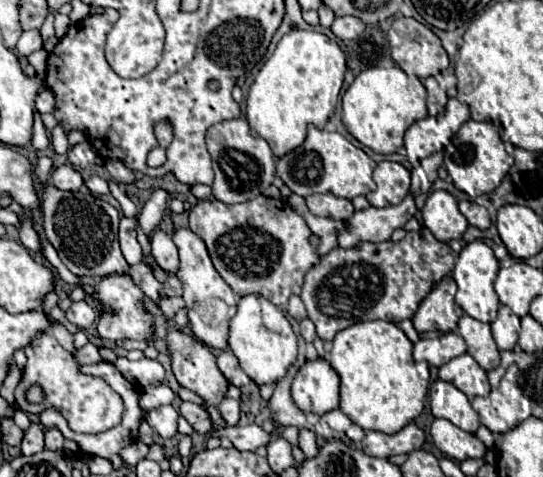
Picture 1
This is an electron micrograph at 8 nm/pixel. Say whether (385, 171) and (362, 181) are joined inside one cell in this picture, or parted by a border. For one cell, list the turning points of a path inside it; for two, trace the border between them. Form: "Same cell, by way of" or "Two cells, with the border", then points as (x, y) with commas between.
Two cells, with the border (366, 196), (376, 189), (375, 181), (373, 181), (373, 171), (375, 170), (376, 164)

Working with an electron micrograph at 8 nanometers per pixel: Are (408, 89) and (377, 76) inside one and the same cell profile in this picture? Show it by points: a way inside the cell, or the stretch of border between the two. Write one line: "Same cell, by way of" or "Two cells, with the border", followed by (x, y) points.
Same cell, by way of (399, 94)

